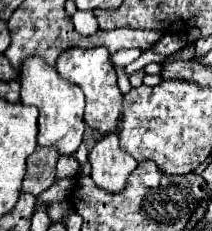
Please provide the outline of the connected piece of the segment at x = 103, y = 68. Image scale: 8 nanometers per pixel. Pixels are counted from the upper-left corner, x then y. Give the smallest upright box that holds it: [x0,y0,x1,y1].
[56,48,122,134]

